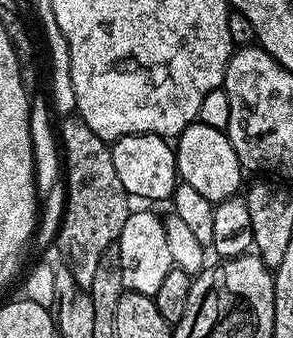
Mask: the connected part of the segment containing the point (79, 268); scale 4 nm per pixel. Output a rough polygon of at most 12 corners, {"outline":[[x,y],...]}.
{"outline":[[61,125],[57,250],[90,290],[133,211],[111,145]]}

